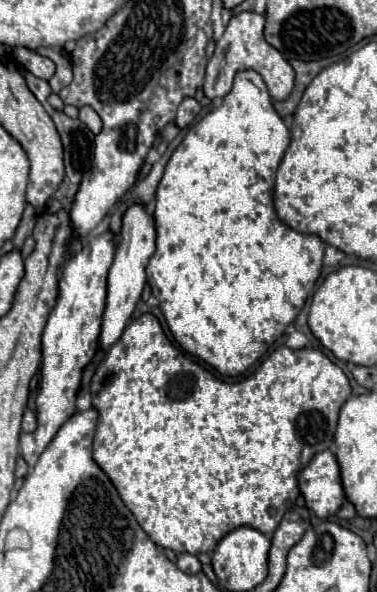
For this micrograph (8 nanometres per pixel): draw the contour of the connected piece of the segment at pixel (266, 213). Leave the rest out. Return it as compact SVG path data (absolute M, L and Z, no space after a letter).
M242 70L242 72L236 74L234 86L226 94L222 106L218 106L212 112L208 112L198 124L190 126L188 134L184 136L180 146L170 156L170 160L166 164L166 170L164 170L164 176L162 176L158 188L156 188L156 210L154 210L156 252L154 252L154 256L150 258L150 262L146 266L148 284L152 286L152 294L160 300L160 310L162 310L162 314L164 314L164 318L168 322L168 328L174 334L176 342L188 354L198 356L200 360L204 360L206 364L210 364L212 368L216 368L224 376L238 376L238 374L242 374L246 368L250 368L258 358L262 358L268 352L268 348L284 334L286 326L290 322L294 322L294 318L302 310L308 294L314 290L314 284L316 284L316 280L320 276L326 244L316 234L302 234L302 232L296 232L290 226L286 226L276 216L274 204L272 204L272 198L274 198L274 178L276 178L278 164L280 164L288 144L290 144L290 132L288 132L286 124L282 122L280 114L276 112L262 76L258 72L254 72L254 70Z

